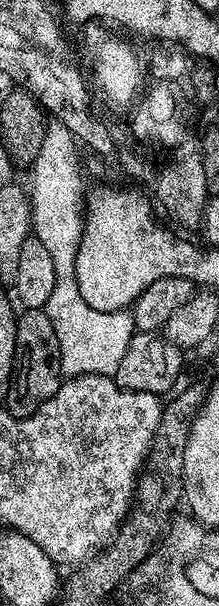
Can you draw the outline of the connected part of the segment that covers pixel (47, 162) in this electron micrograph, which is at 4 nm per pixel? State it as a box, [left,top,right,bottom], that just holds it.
[28,119,134,378]

